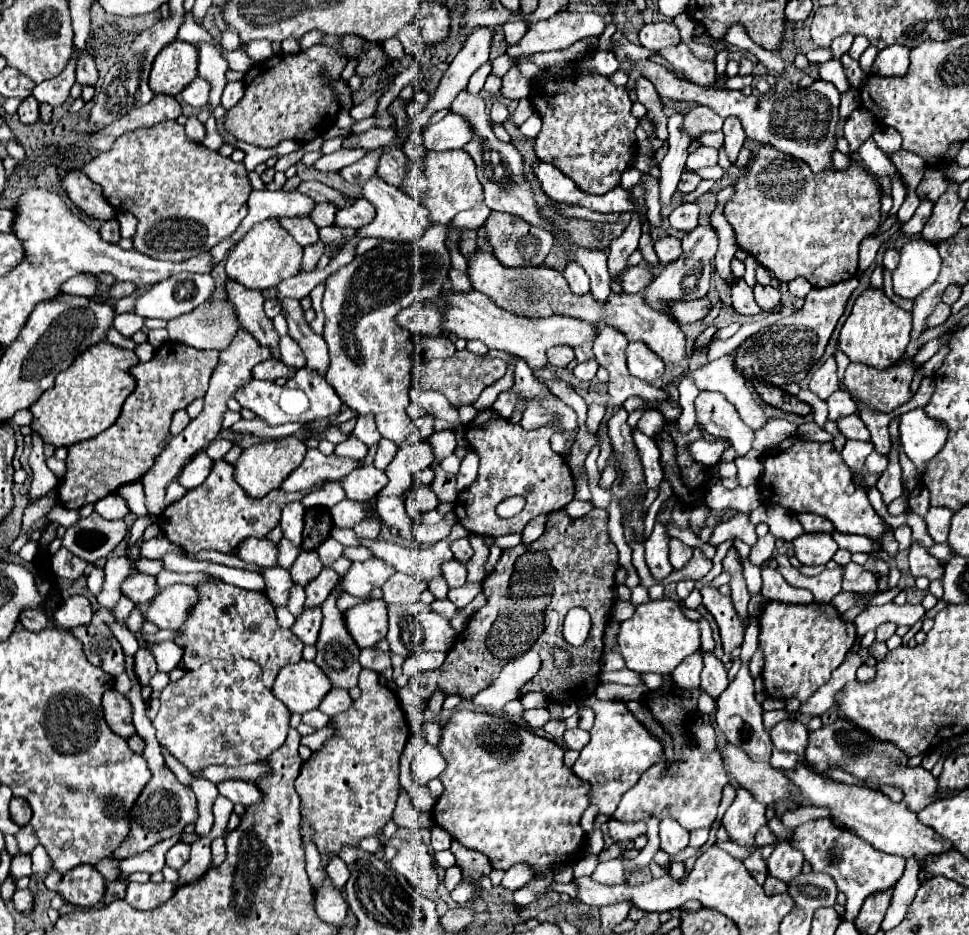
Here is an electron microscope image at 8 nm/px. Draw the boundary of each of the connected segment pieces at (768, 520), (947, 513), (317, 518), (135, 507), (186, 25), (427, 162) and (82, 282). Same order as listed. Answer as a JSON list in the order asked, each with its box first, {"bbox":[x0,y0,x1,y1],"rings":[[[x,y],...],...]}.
[{"bbox":[749,506,803,542],"rings":[[[759,506],[757,510],[751,512],[749,520],[755,525],[765,522],[769,526],[769,532],[775,538],[781,538],[787,542],[791,542],[803,532],[803,526],[799,524],[797,514],[781,506]]]},{"bbox":[925,508,951,542],"rings":[[[931,508],[925,514],[927,530],[935,542],[945,542],[947,532],[949,532],[949,522],[951,522],[951,510],[949,508]]]},{"bbox":[303,508,333,550],"rings":[[[309,508],[305,512],[305,530],[303,530],[303,550],[319,548],[333,528],[333,518],[325,508]]]},{"bbox":[119,484,147,516],"rings":[[[127,484],[123,488],[119,488],[119,496],[123,496],[129,504],[129,510],[137,516],[145,516],[147,508],[145,508],[145,494],[143,494],[143,484]]]},{"bbox":[177,14,219,46],"rings":[[[185,14],[183,18],[183,24],[179,28],[179,34],[177,34],[177,40],[183,40],[183,42],[189,42],[189,44],[199,44],[199,42],[207,42],[207,44],[213,44],[213,46],[219,46],[217,40],[213,40],[213,36],[199,24],[193,22],[193,16],[191,14]]]},{"bbox":[401,150,483,224],"rings":[[[427,150],[423,162],[409,162],[409,166],[413,168],[413,172],[407,172],[407,180],[403,180],[401,188],[429,210],[429,220],[433,224],[449,224],[455,214],[483,202],[483,186],[477,180],[475,162],[471,160],[471,156],[467,156],[465,150]]]},{"bbox":[63,276,97,296],"rings":[[[75,276],[71,280],[67,280],[63,284],[63,292],[67,294],[77,294],[77,296],[95,296],[97,290],[95,290],[95,278],[89,278],[89,276]]]}]

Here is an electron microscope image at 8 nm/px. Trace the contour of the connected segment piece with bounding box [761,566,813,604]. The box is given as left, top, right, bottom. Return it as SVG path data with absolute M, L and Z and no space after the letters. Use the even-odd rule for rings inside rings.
M769 566L763 568L763 590L761 594L767 600L777 600L777 602L791 602L791 604L809 604L813 602L811 590L801 590L791 586L779 570L771 570Z

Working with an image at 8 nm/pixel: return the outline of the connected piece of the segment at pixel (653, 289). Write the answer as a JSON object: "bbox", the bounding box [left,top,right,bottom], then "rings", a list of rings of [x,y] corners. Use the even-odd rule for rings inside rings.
{"bbox":[645,222,717,312],"rings":[[[711,222],[699,224],[695,230],[685,232],[681,238],[681,248],[683,248],[683,256],[667,264],[661,270],[661,274],[645,288],[645,300],[659,312],[665,312],[671,300],[697,300],[703,298],[709,290],[711,264],[717,254],[717,232],[711,226]]]}

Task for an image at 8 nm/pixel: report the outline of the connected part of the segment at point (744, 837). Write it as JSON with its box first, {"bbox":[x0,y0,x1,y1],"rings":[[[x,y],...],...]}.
{"bbox":[723,788,767,846],"rings":[[[737,788],[737,796],[723,816],[729,838],[741,846],[753,846],[755,832],[767,824],[765,808],[767,806],[759,804],[745,788]]]}

